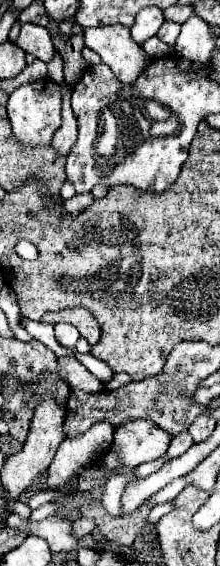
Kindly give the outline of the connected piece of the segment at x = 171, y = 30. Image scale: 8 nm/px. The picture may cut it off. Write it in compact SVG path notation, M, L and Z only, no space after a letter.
M165 21L157 33L157 37L167 43L167 45L175 45L175 39L179 37L181 33L181 23L175 23L175 21Z

